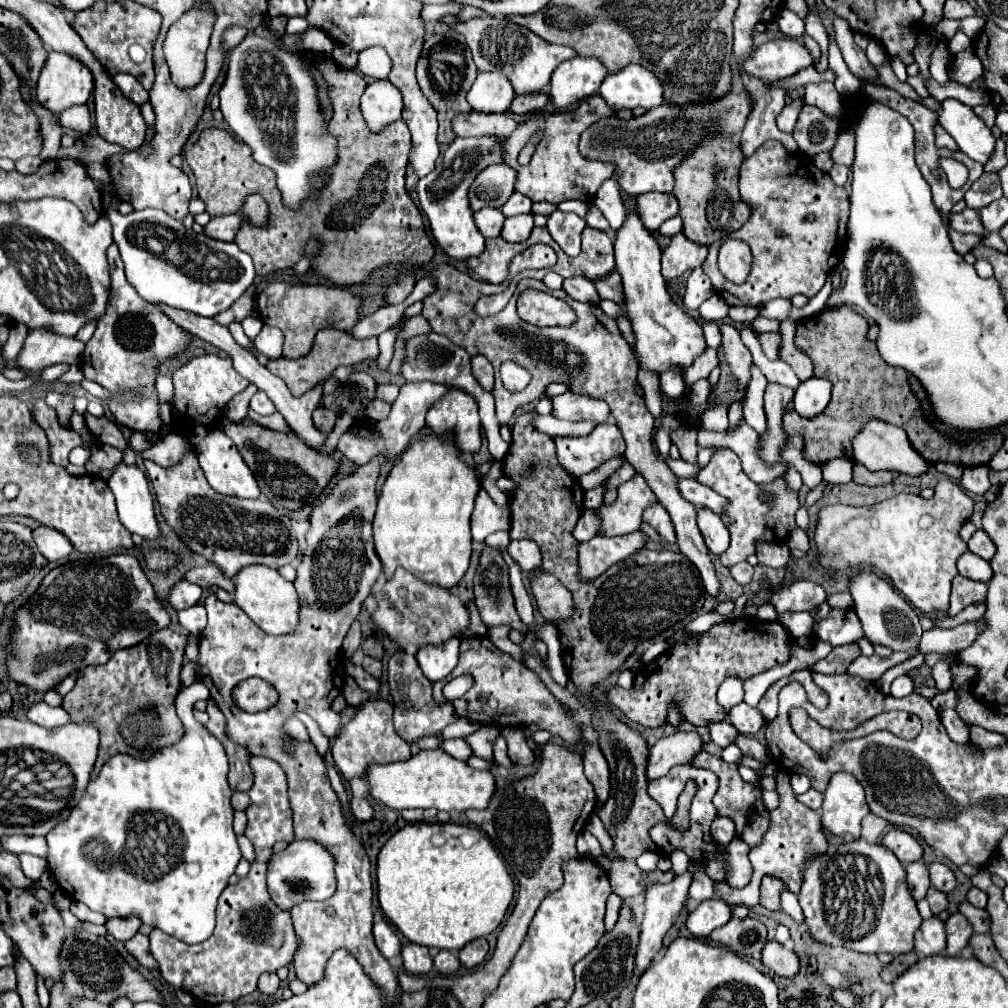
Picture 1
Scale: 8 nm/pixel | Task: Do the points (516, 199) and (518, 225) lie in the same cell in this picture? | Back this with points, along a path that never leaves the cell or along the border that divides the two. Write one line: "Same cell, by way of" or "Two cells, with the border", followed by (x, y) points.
Two cells, with the border (505, 217), (512, 217), (520, 214), (531, 213)

